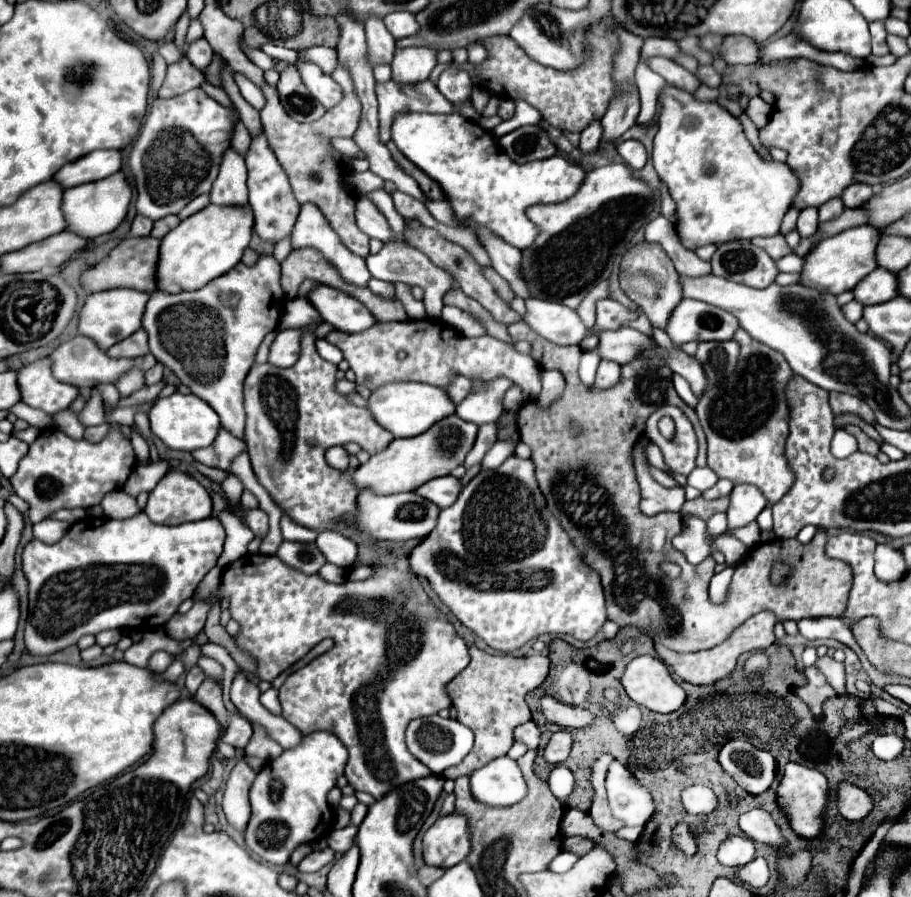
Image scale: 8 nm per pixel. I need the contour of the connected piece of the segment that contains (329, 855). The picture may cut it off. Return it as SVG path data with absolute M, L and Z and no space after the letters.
M330 847L320 849L320 851L312 851L310 855L306 855L306 857L300 861L298 869L304 871L304 873L312 873L312 871L318 871L318 869L322 869L324 865L332 863L334 857L336 857L336 855L334 855L334 851L332 851Z

